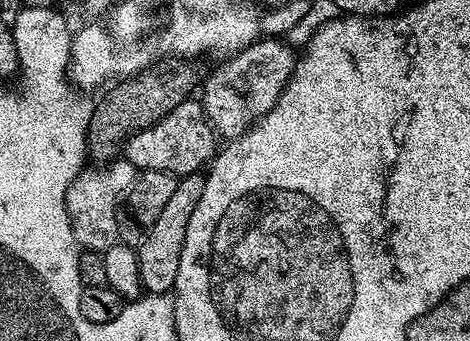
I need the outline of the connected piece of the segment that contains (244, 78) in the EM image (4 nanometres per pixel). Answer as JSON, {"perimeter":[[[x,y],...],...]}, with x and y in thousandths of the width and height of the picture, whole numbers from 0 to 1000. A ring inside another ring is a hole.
{"perimeter":[[[564,106],[540,123],[538,132],[511,147],[506,158],[462,188],[462,196],[447,211],[445,232],[438,240],[434,232],[432,261],[426,267],[430,276],[423,276],[423,296],[436,314],[436,334],[455,384],[479,411],[515,405],[560,337],[577,328],[577,317],[594,293],[602,258],[619,235],[623,205],[632,196],[632,173],[634,161],[628,155],[626,138],[615,135],[609,120],[589,106]]]}

